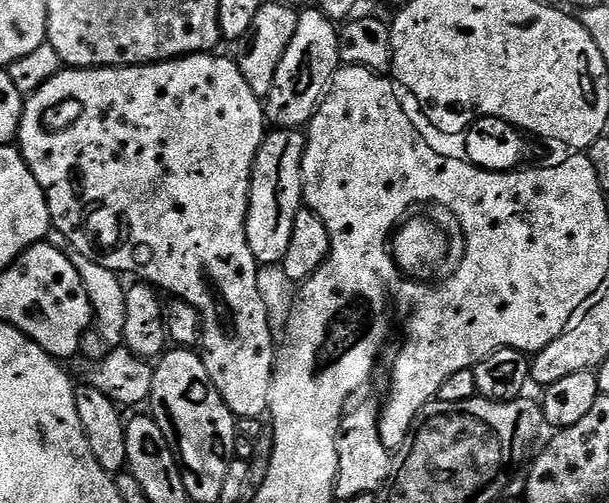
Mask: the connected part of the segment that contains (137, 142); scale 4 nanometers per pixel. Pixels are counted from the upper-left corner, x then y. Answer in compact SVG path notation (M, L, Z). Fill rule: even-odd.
M219 53L187 54L184 58L171 58L168 62L152 62L148 66L98 66L90 70L61 69L42 88L27 95L20 117L18 149L23 154L34 180L46 196L54 229L62 232L94 264L110 268L121 275L137 274L137 279L159 288L165 295L180 298L200 314L202 323L203 360L214 388L237 419L268 414L268 401L272 387L272 369L276 366L278 342L271 338L270 320L262 293L259 291L259 269L254 252L246 240L248 197L252 183L252 165L258 156L258 148L266 133L265 103L246 84L239 61L219 58Z

